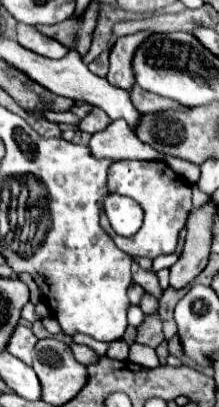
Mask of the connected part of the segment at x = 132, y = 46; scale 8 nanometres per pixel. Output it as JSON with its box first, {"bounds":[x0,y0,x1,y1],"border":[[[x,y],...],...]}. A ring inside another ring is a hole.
{"bounds":[106,32,152,90],"border":[[[138,32],[138,34],[118,38],[110,50],[110,72],[106,80],[130,90],[136,84],[134,72],[132,72],[132,56],[140,48],[140,42],[144,42],[144,38],[150,38],[150,36],[152,32]]]}

